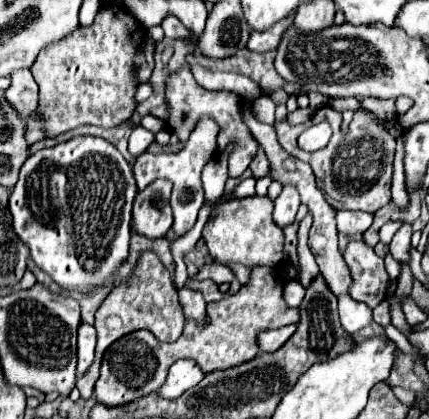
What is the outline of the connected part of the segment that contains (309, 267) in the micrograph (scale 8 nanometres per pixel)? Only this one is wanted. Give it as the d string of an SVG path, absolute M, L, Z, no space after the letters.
M307 215L301 223L299 223L299 245L297 245L297 251L299 251L299 265L301 265L301 273L299 273L299 281L303 283L303 287L307 287L313 277L317 277L319 269L317 269L317 263L315 263L315 257L307 245L307 233L309 233L309 227L311 227L311 215Z

